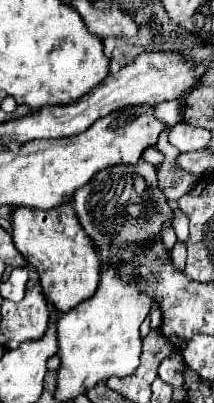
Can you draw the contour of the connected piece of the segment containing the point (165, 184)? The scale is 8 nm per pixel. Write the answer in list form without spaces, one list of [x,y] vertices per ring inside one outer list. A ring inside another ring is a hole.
[[[165,129],[159,135],[155,145],[161,153],[165,153],[165,161],[161,163],[161,171],[157,173],[157,179],[159,179],[159,189],[163,191],[163,195],[173,203],[173,201],[179,201],[181,195],[193,189],[193,183],[197,183],[197,177],[175,167],[177,149],[167,141],[167,135],[169,135],[169,129]]]

